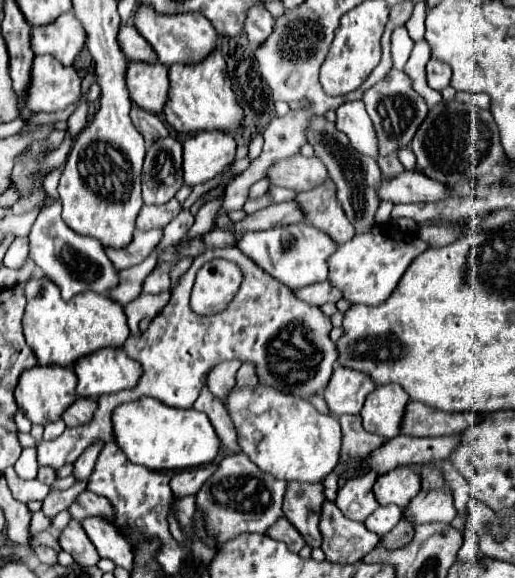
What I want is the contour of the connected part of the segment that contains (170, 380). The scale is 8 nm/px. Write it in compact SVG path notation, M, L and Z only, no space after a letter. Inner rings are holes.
M238 247L206 251L204 255L198 255L192 261L190 269L178 279L176 287L170 291L168 305L160 311L160 315L152 319L148 331L130 335L124 343L126 355L130 355L144 367L140 383L132 391L102 395L98 399L98 411L94 419L84 427L66 429L52 441L40 441L38 465L60 469L66 463L74 463L84 453L84 449L88 449L96 441L112 441L112 411L122 403L138 401L142 397L154 397L168 407L190 409L200 395L206 373L222 361L252 361L256 365L260 383L308 399L310 395L324 389L338 357L336 343L328 337L330 329L330 317L326 317L318 307L300 301L288 287L272 279L252 259L240 253ZM212 259L226 259L236 263L242 269L244 279L234 301L228 303L224 311L216 315L196 315L190 309L190 291L198 267Z

